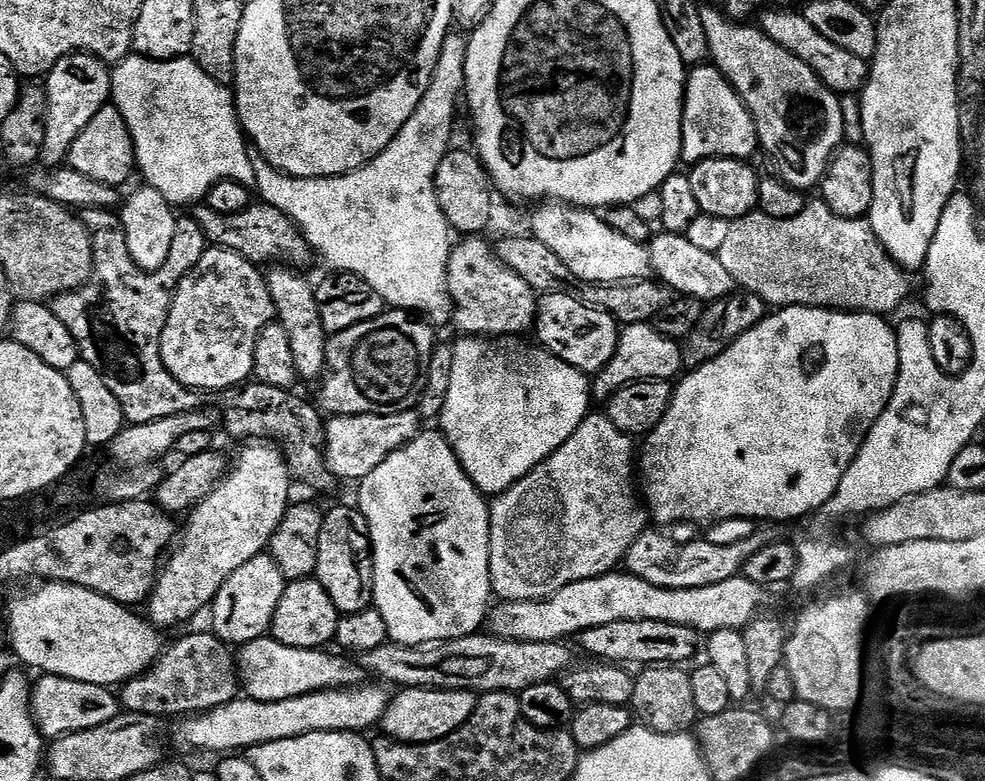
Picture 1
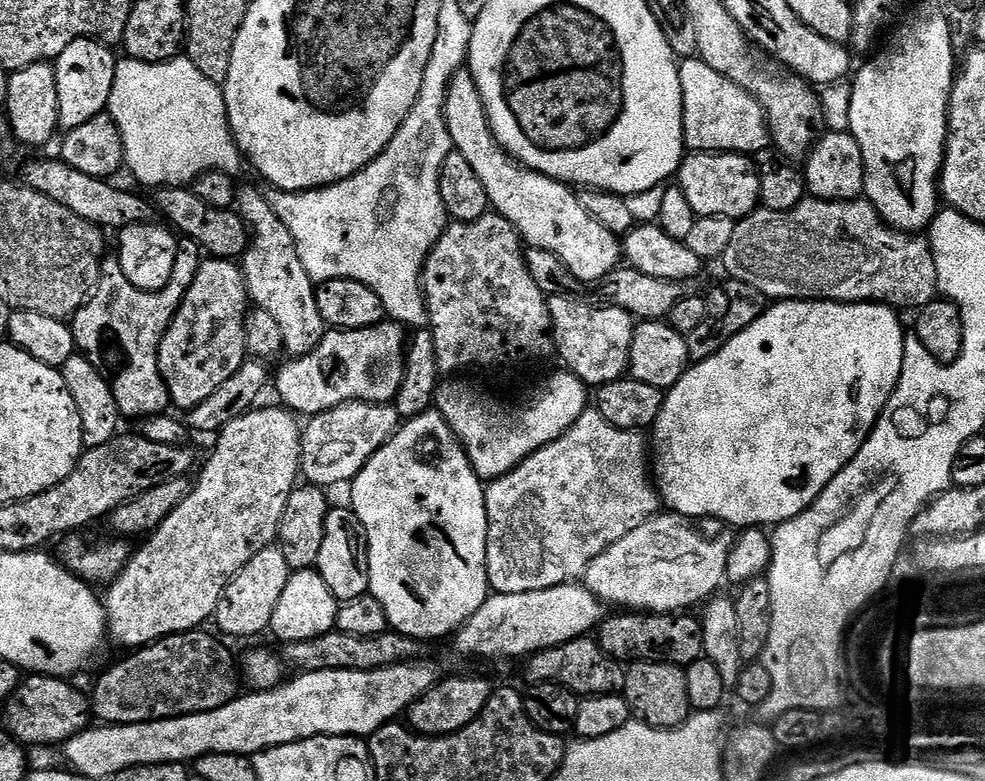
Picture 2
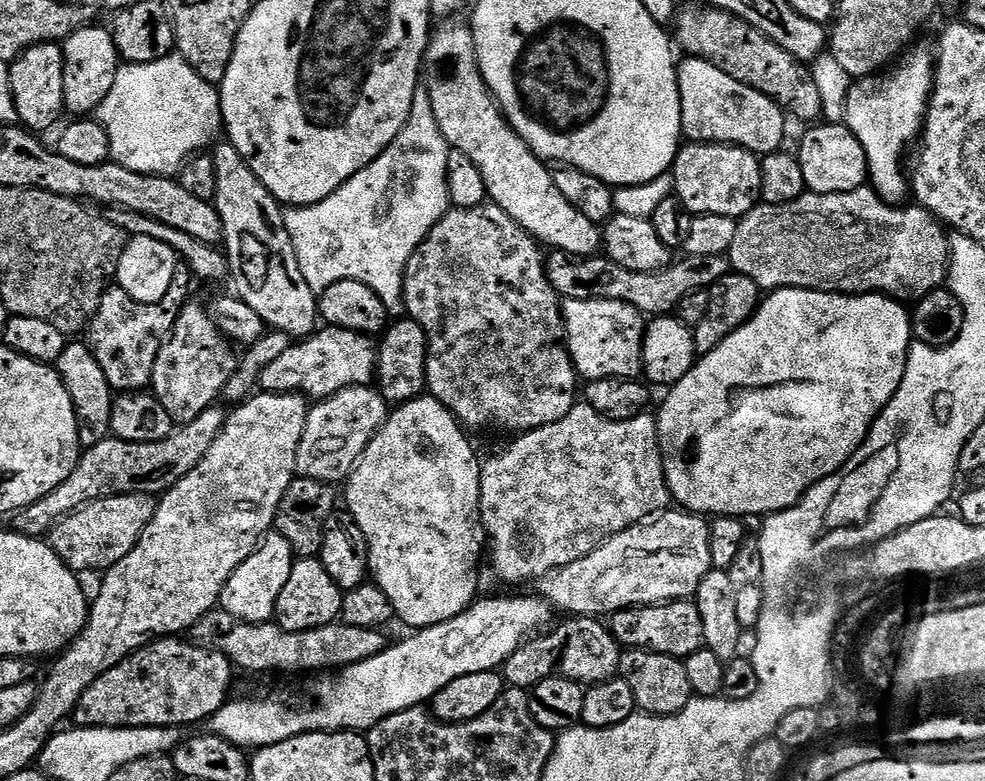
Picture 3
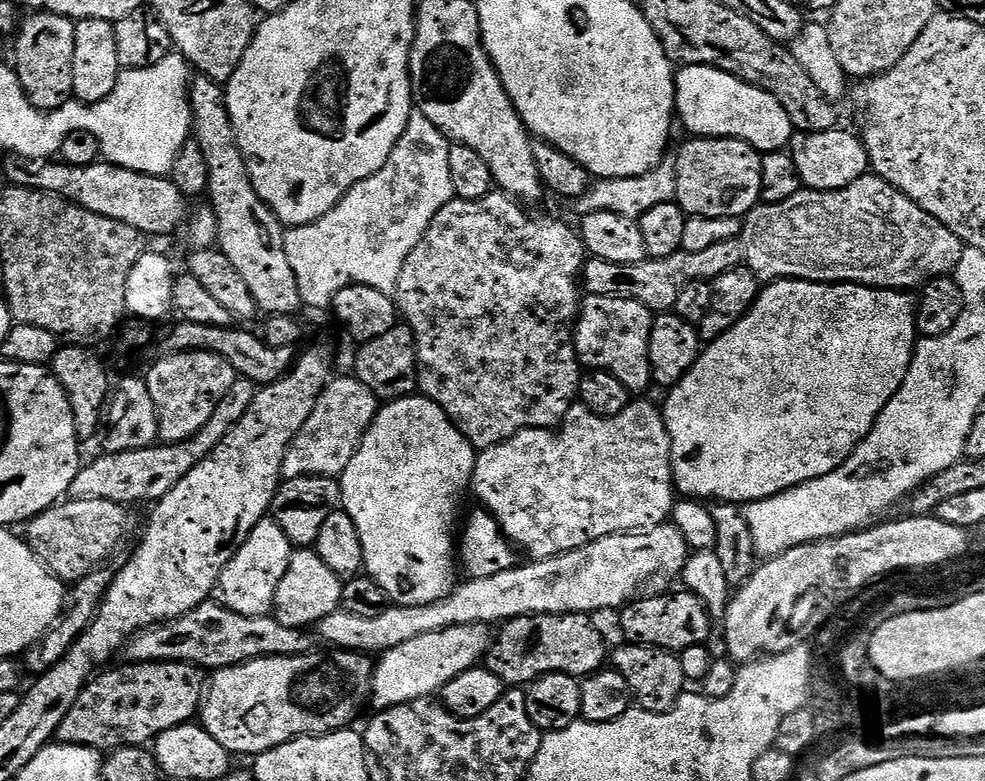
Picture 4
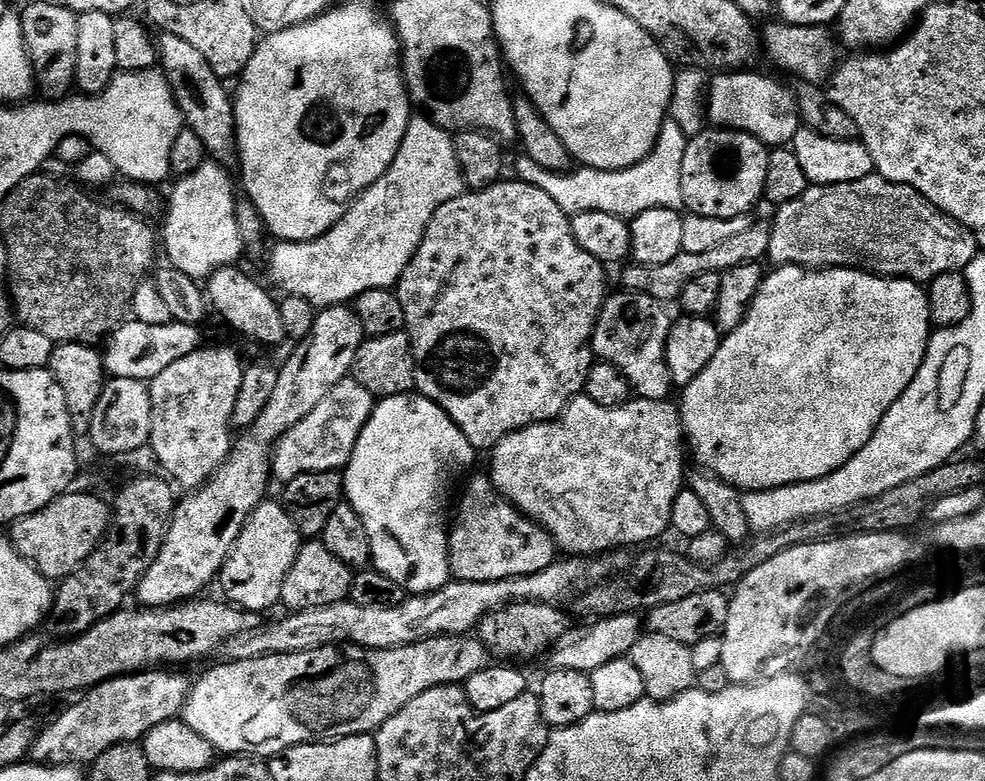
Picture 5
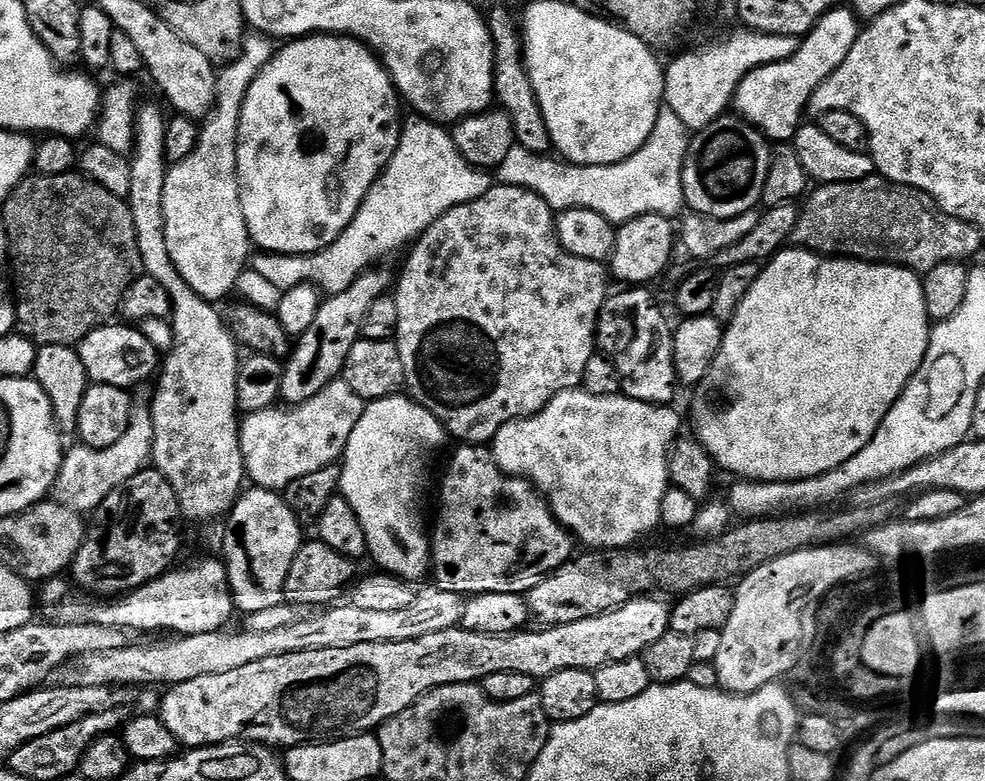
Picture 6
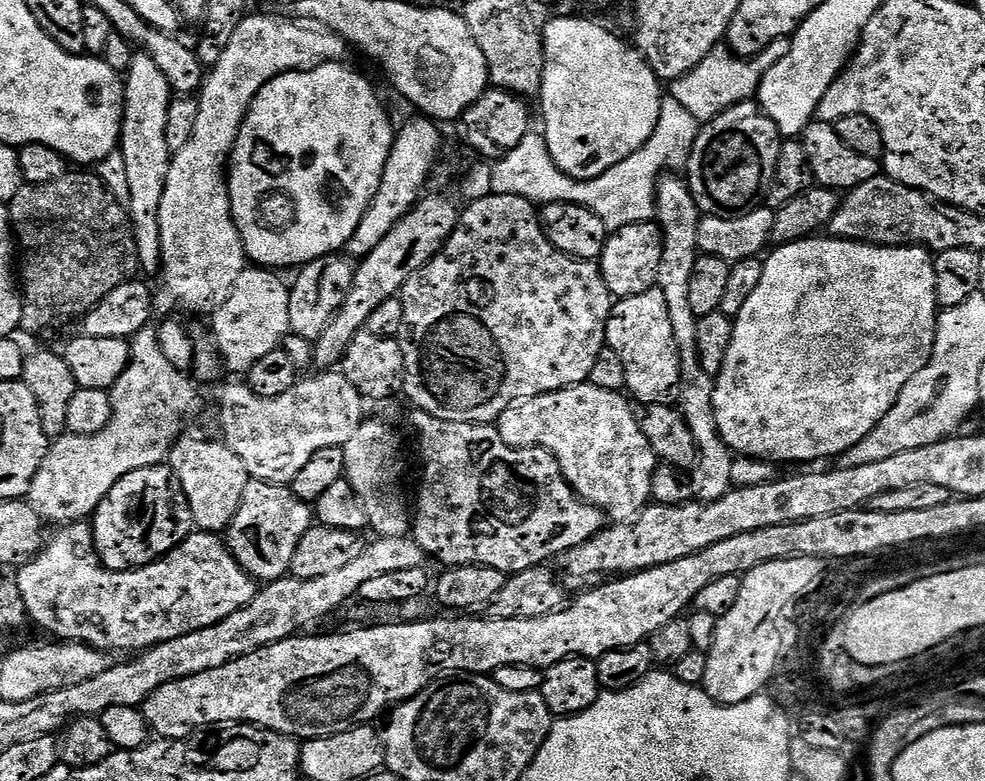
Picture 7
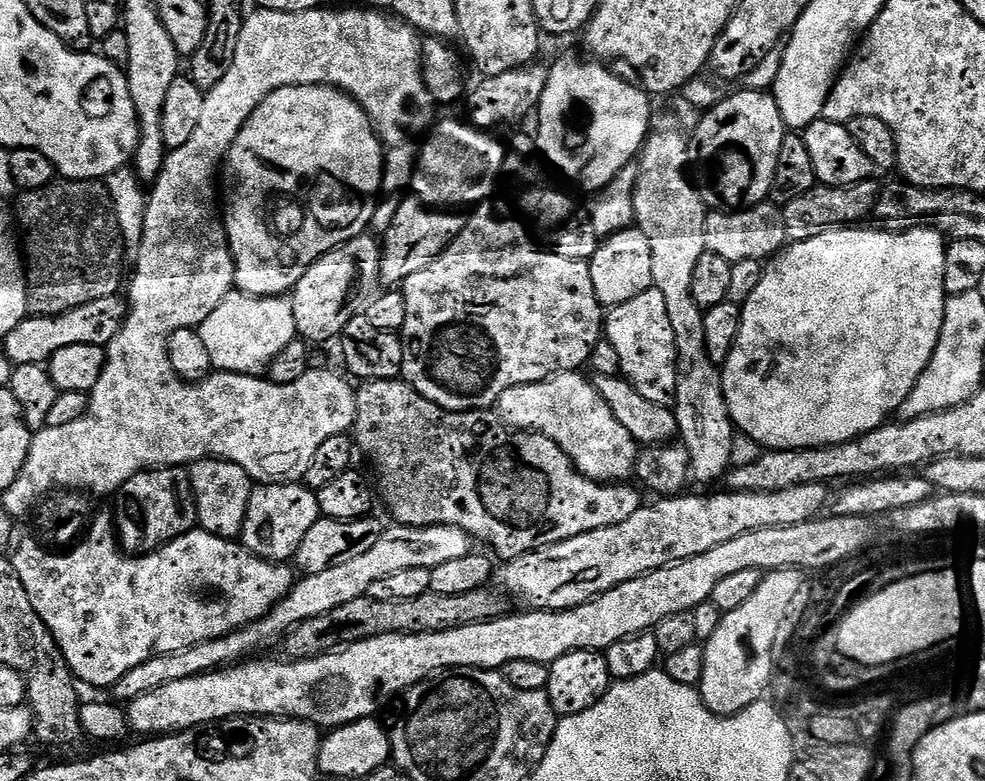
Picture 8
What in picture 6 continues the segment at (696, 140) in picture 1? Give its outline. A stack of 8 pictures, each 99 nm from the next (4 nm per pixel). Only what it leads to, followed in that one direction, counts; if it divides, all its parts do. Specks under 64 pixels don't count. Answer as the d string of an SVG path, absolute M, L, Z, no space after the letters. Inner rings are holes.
M841 6L828 12L799 41L799 48L792 57L776 64L762 65L742 78L735 94L735 111L759 128L769 141L795 141L814 90L818 90L820 83L846 62L846 54L850 54L854 42L860 37L861 27L861 21L851 7Z

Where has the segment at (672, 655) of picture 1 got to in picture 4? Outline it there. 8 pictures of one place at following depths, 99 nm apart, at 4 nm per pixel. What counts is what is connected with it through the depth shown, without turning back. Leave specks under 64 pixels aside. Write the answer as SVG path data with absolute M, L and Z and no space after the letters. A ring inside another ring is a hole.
M680 590L677 596L648 596L645 600L636 598L619 613L620 628L625 632L627 639L634 644L648 644L651 648L664 648L668 652L684 653L690 646L708 644L708 635L712 632L713 617L707 606L696 595L687 590Z

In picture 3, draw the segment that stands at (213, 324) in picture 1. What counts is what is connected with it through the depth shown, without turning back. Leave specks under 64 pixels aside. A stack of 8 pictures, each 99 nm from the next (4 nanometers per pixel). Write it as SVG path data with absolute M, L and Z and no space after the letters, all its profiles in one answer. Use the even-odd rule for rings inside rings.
M200 304L186 305L181 310L180 317L178 315L175 317L172 331L165 340L168 341L161 346L157 356L155 353L150 364L150 388L160 399L162 406L166 406L170 418L177 425L183 426L217 403L218 397L227 386L228 377L234 371L234 358L232 362L232 352L228 349L229 341L213 325L213 319L206 311L205 305L204 308Z

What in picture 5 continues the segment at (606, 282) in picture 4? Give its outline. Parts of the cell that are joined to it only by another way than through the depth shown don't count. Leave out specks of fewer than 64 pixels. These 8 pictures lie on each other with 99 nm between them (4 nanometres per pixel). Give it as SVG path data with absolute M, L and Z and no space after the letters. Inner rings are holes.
M757 219L746 230L734 234L734 238L726 238L722 246L714 246L714 250L706 250L702 254L680 252L678 258L673 258L671 262L662 262L662 266L642 266L635 262L629 263L623 269L625 272L620 276L621 282L624 283L621 285L629 292L641 292L661 302L679 301L682 290L686 290L686 282L690 282L690 278L698 278L698 274L721 273L726 270L734 270L734 266L763 261L768 253L771 229L771 223L767 219Z

